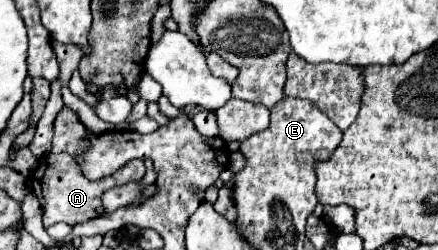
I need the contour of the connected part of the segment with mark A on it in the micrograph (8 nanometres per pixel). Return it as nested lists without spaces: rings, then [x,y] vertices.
[[[47,154],[39,160],[39,166],[33,170],[29,184],[41,202],[45,228],[49,228],[57,222],[65,222],[65,224],[75,226],[75,224],[81,224],[85,220],[91,220],[91,218],[97,218],[103,214],[101,194],[107,188],[121,186],[121,184],[127,184],[131,180],[141,180],[143,174],[145,174],[143,160],[131,160],[125,166],[121,166],[117,172],[103,176],[101,180],[89,180],[83,176],[81,166],[73,158],[69,158],[69,154]]]

